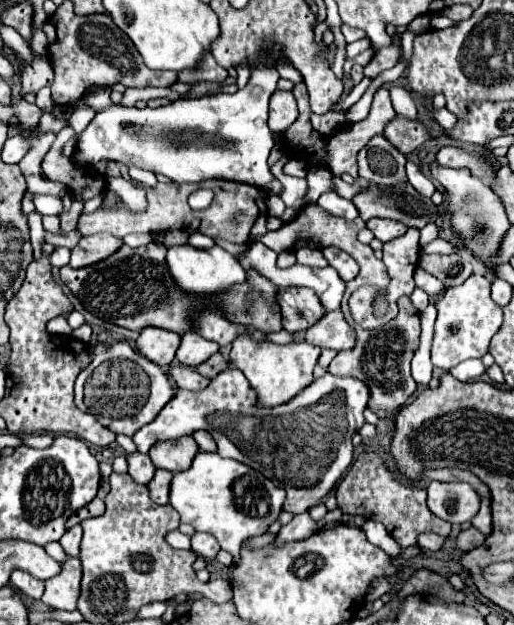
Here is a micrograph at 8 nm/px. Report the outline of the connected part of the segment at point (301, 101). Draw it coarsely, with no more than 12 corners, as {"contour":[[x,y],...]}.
{"contour":[[295,83],[297,121],[287,155],[357,177],[357,151],[383,133],[395,109],[377,89],[367,119],[325,137],[311,127],[309,93]]}

